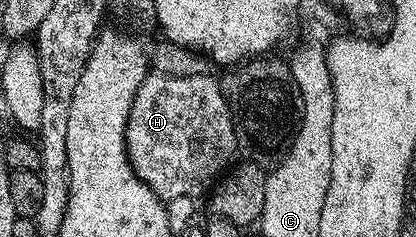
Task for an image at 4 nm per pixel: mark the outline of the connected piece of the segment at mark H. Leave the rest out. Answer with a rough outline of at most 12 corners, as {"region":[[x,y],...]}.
{"region":[[149,73],[124,140],[164,202],[203,197],[239,149],[217,79]]}

